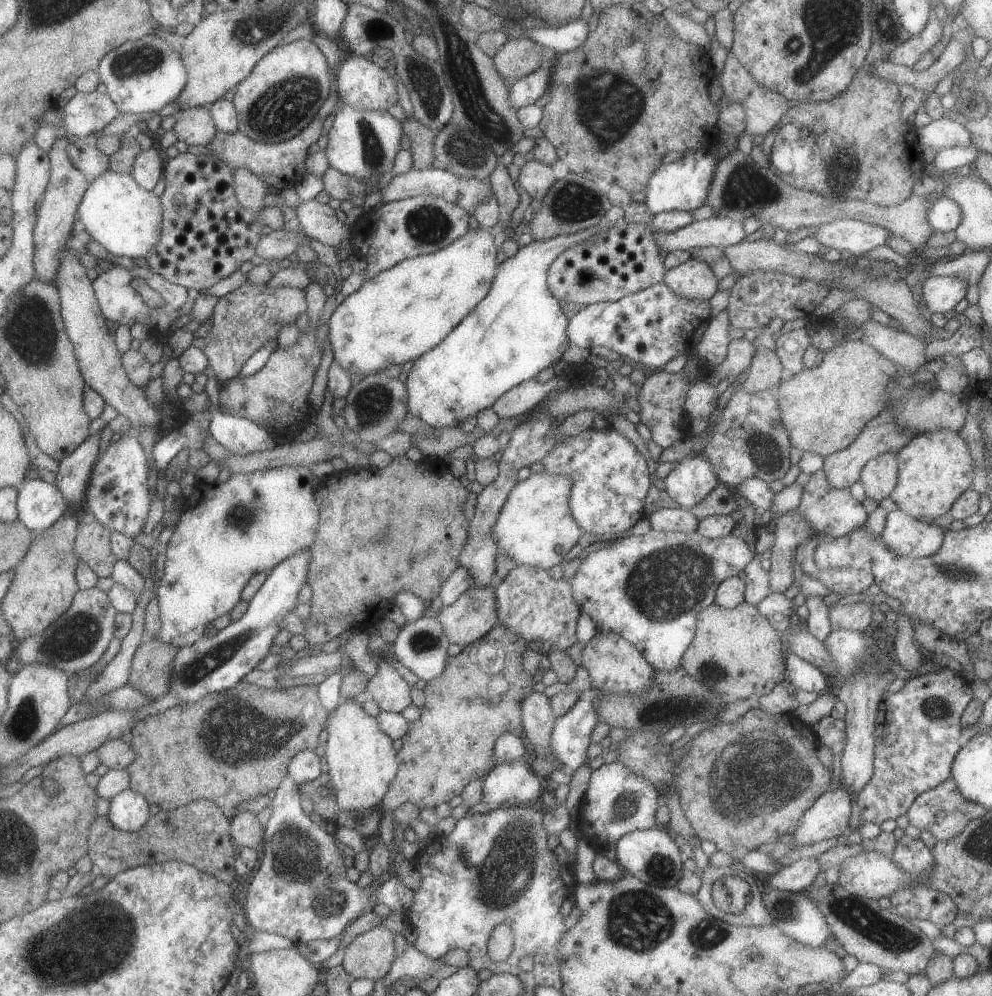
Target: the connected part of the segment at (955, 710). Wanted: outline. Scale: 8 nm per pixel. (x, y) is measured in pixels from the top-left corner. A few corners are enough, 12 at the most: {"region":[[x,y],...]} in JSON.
{"region":[[944,665],[884,691],[859,826],[950,776],[967,680]]}

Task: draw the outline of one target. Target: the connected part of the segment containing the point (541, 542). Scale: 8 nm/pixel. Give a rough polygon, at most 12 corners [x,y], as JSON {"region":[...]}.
{"region":[[531,473],[491,538],[516,565],[560,565],[582,536],[573,482]]}

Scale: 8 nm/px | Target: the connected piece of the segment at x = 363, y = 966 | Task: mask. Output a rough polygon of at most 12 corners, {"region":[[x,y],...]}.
{"region":[[377,925],[345,947],[354,979],[381,980],[395,958],[393,932]]}

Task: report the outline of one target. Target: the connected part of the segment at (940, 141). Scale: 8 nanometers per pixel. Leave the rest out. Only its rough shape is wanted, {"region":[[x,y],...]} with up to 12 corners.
{"region":[[945,116],[914,129],[929,148],[974,146],[961,120]]}

